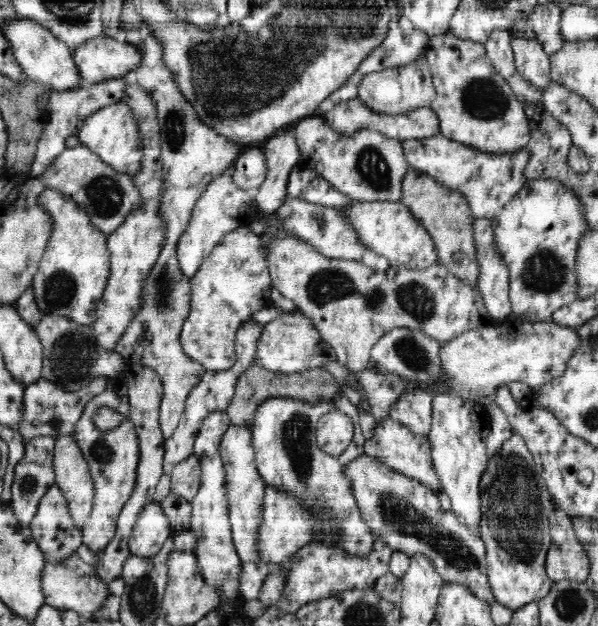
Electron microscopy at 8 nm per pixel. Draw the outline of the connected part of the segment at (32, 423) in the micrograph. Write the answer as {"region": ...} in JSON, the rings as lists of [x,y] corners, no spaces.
{"region":[[[42,376],[39,377],[33,384],[24,387],[23,416],[21,424],[17,426],[17,433],[23,440],[72,434],[87,402],[103,392],[109,379],[107,376],[94,378],[89,385],[76,391],[69,391]]]}

